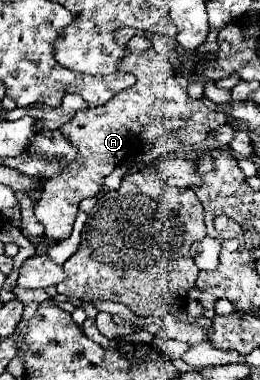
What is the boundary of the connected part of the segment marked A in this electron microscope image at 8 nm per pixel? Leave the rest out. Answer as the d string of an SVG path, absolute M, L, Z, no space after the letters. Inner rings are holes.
M154 49L140 51L126 55L118 69L125 73L132 73L136 77L136 85L118 93L108 105L94 107L94 109L82 109L74 119L62 125L64 137L76 147L78 159L64 167L60 175L52 177L44 185L42 199L36 203L36 217L46 227L46 235L52 239L68 239L74 227L74 219L78 215L80 201L86 197L92 197L102 187L102 179L114 171L114 167L126 163L130 157L142 153L142 129L154 121L154 119L174 119L180 117L184 123L178 131L170 131L174 137L180 139L182 145L194 147L202 143L210 133L216 131L216 127L224 125L228 121L226 113L210 111L206 105L198 99L192 99L184 87L180 87L174 81L174 69L172 65L160 57Z

